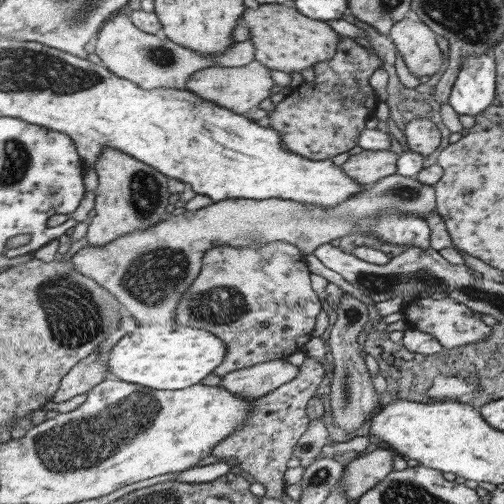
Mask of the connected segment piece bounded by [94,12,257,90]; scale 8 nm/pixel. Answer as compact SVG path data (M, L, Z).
M121 12L104 23L100 41L95 46L95 60L100 61L115 76L136 82L144 90L177 88L186 90L188 81L197 71L209 67L245 66L257 60L257 48L250 40L235 43L219 55L199 53L169 39L164 30L150 33L137 28L130 14Z

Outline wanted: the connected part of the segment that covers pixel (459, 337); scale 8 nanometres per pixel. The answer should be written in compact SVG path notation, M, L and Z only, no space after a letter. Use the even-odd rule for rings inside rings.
M429 296L416 297L399 311L405 314L404 320L408 328L433 336L443 349L475 344L475 342L479 342L491 334L491 327L481 321L481 313L459 304L451 297L443 297L438 301Z

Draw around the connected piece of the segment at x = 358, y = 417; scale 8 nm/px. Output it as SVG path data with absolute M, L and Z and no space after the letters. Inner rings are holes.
M342 293L335 303L333 325L330 325L331 330L327 338L333 358L333 371L330 373L326 393L329 395L333 425L347 434L355 431L365 419L369 420L369 413L379 406L380 396L375 393L365 360L360 355L360 346L357 344L357 335L368 320L369 311L370 308L366 304L347 293Z

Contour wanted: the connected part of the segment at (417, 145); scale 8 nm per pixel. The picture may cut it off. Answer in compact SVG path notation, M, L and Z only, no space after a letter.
M415 118L405 127L406 146L411 152L427 156L439 144L439 130L435 124L425 118Z

